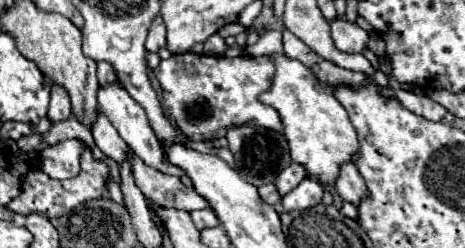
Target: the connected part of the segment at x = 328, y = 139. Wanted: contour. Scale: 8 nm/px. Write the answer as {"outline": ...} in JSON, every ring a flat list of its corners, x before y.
{"outline":[[284,53,282,55,268,55,268,57,274,63,276,73,274,73,270,89,260,95,260,101,270,105,270,107,274,107,280,113,280,119,284,123,284,135,286,135,286,139,290,143,292,161,302,163,306,167,306,171,308,171,308,177,316,175,322,183,332,185,334,179,338,177,340,165,344,161,350,161,350,157,358,151,358,137,356,137,356,129,354,129,354,125,352,125,352,121,348,117,348,111,336,101,336,97,328,91,328,87,324,87,302,61,290,59]]}

